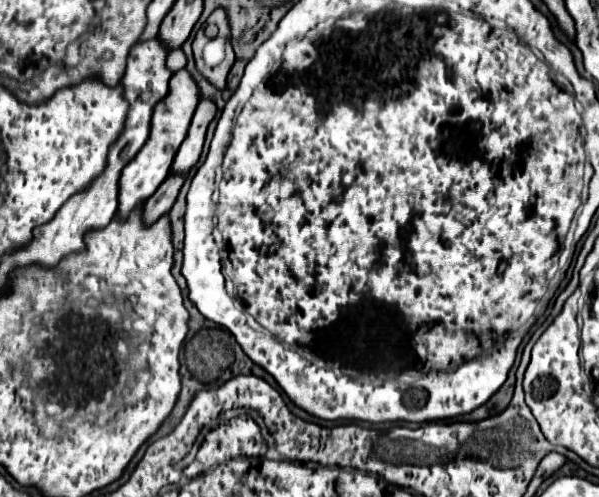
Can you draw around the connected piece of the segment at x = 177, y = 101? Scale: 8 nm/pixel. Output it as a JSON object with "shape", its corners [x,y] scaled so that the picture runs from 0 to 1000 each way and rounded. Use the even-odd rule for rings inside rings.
{"shape":[[[309,137],[292,145],[289,157],[282,161],[282,189],[255,221],[252,266],[249,266],[245,286],[239,290],[239,302],[205,338],[202,374],[199,374],[202,378],[199,382],[199,435],[202,439],[209,439],[232,406],[245,402],[265,378],[265,370],[279,358],[289,318],[292,318],[302,286],[312,274],[312,262],[316,262],[329,209],[332,209],[329,165],[319,157],[319,149]]]}

